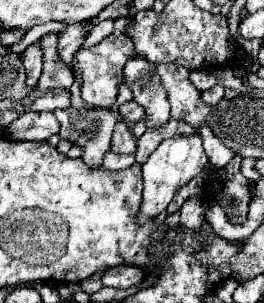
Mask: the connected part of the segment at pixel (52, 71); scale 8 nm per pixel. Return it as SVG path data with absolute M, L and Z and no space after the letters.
M57 32L45 34L39 46L43 50L43 74L37 88L71 88L73 72L63 62L57 62Z

